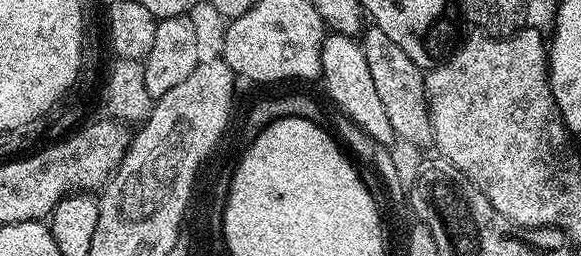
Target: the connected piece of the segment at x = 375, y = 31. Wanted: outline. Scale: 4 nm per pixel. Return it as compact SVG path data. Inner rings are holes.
M367 25L361 35L360 45L364 60L368 60L368 72L372 72L376 92L384 103L384 112L388 112L388 120L392 123L395 135L408 144L429 147L434 140L434 129L430 123L430 103L426 97L422 67L417 66L404 52L404 48L400 48L400 44L391 40L379 26Z

